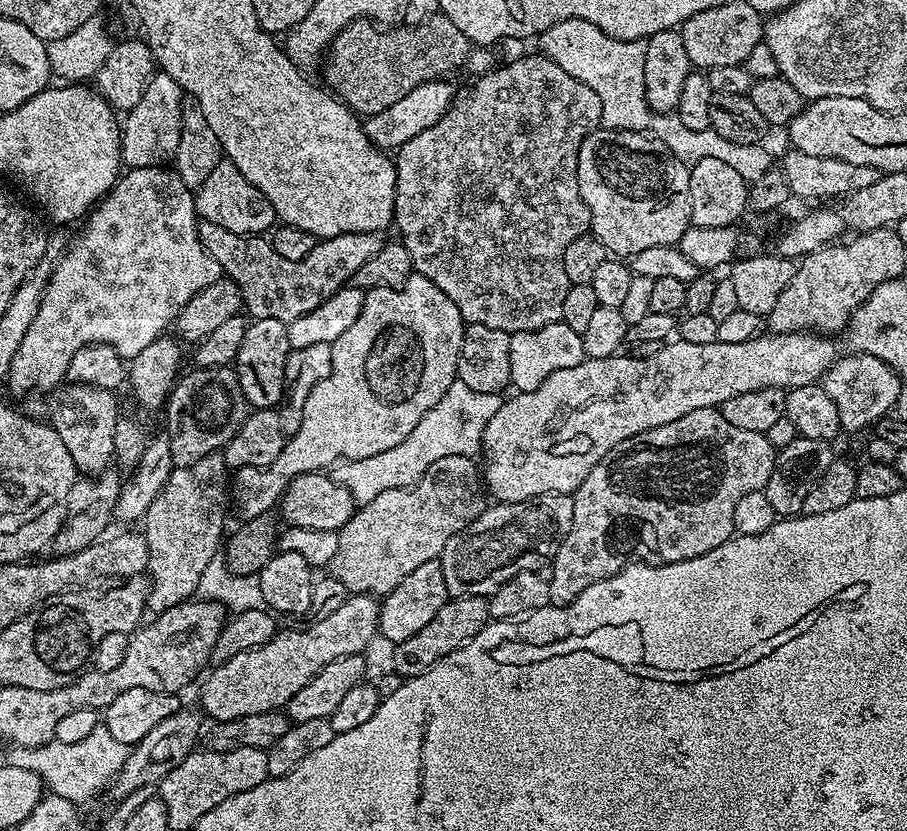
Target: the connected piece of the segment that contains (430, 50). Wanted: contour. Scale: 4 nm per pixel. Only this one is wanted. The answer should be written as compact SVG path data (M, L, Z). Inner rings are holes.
M438 11L426 18L420 25L412 27L392 26L389 32L383 32L383 27L377 26L369 19L351 20L336 37L332 39L327 49L328 61L324 64L324 80L333 96L344 101L357 116L367 118L386 110L386 106L394 106L398 98L410 94L414 86L424 84L427 80L438 80L447 77L447 72L460 68L468 60L468 51L474 48L472 41Z

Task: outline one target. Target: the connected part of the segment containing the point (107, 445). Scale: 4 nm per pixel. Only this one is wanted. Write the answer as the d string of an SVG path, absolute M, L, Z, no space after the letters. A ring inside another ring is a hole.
M64 382L51 396L52 401L48 404L52 411L50 423L58 438L62 438L66 450L70 450L77 473L94 476L97 472L105 471L115 457L114 426L122 415L122 409L116 405L117 393L110 388L99 388L97 384Z

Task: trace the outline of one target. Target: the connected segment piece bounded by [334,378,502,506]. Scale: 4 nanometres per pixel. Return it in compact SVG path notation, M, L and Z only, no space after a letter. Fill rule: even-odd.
M459 378L442 394L438 406L426 413L426 418L398 442L398 446L390 446L390 450L382 450L382 454L373 454L361 460L346 460L334 468L334 478L355 498L357 505L363 506L369 500L378 498L386 490L395 488L411 488L417 484L438 462L447 456L466 456L481 447L484 438L484 427L498 414L501 397L497 394L482 394L482 390L470 390L466 382Z

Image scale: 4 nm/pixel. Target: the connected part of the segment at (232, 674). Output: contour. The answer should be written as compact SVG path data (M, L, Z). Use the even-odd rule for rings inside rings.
M371 594L349 595L348 601L338 606L334 614L326 614L326 618L312 622L309 628L304 628L301 632L277 631L269 644L251 648L242 654L234 654L234 658L230 658L224 664L215 665L204 684L204 689L200 692L199 707L205 713L208 711L213 716L211 719L216 722L242 718L246 714L262 714L283 709L290 702L290 698L294 698L294 694L298 694L298 690L302 690L302 686L306 686L306 682L310 682L310 678L318 674L318 670L330 666L330 662L338 658L361 655L365 651L363 648L372 639L377 639L379 622L380 606L377 597Z

